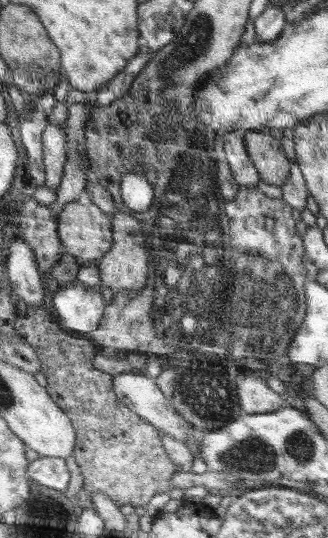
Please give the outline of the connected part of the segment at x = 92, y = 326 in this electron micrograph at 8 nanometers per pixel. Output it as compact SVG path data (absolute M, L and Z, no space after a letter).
M73 281L60 287L52 302L66 330L92 333L101 324L104 300L100 288L86 288L84 283Z

